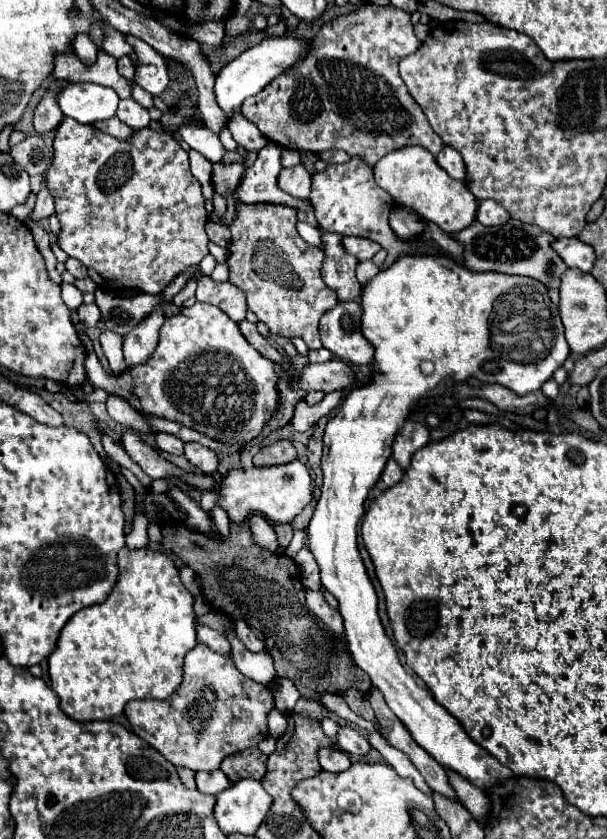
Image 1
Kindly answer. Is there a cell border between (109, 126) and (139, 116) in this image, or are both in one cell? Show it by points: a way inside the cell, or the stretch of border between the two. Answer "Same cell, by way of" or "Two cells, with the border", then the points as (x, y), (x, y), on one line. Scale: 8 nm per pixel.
Two cells, with the border (116, 116), (121, 121), (123, 121), (123, 123), (126, 123), (127, 125), (129, 125), (130, 128), (133, 128), (135, 131)

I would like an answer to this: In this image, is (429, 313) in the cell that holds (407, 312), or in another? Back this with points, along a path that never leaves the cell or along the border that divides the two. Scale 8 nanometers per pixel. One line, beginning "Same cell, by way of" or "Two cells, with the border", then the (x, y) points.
Same cell, by way of (418, 311)

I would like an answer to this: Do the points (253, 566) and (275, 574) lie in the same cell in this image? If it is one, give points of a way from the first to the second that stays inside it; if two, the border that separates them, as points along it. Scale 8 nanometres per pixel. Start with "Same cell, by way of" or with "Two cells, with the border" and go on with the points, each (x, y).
Same cell, by way of (264, 567)

